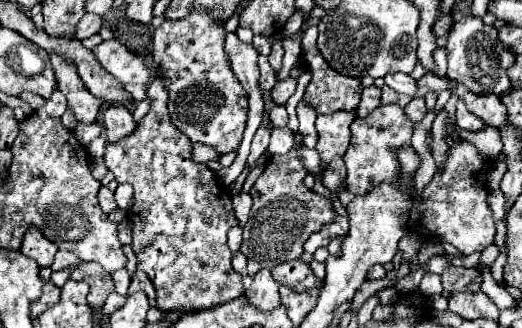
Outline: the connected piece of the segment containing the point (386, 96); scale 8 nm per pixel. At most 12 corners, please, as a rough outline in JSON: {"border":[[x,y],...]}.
{"border":[[381,88],[381,104],[397,104],[405,108],[409,96]]}

